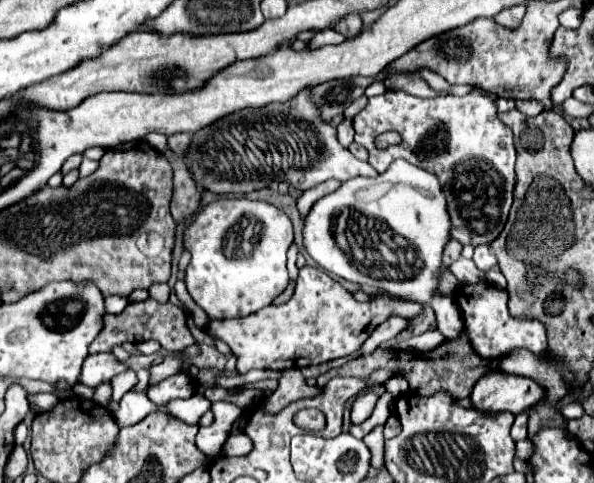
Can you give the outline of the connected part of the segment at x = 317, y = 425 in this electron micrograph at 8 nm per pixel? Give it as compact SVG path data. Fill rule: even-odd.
M303 409L295 415L295 423L309 431L319 431L325 427L325 417L317 409Z

